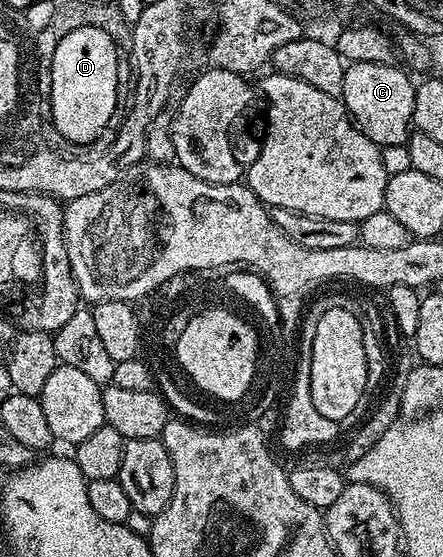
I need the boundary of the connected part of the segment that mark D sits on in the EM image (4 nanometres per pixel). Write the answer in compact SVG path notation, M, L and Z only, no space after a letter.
M80 27L57 43L49 74L52 81L51 122L63 141L87 145L103 133L120 104L117 91L117 59L120 49L105 31Z

